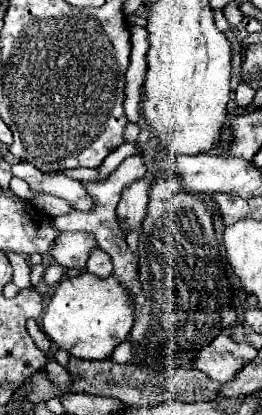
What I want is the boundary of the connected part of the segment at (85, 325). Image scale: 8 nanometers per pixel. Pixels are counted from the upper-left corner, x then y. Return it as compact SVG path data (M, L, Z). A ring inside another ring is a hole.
M90 272L62 280L42 316L46 336L62 350L84 360L106 360L122 344L134 324L134 300L114 276L98 278Z

